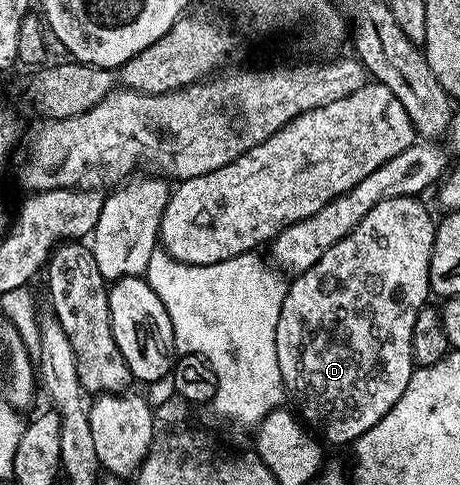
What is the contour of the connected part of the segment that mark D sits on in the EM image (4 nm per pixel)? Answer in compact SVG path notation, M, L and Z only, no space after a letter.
M414 196L375 204L315 265L290 281L276 328L276 359L286 393L293 398L300 419L327 444L350 445L379 424L403 396L413 375L411 331L415 329L415 316L431 298L429 261L437 231L435 218L421 201Z

